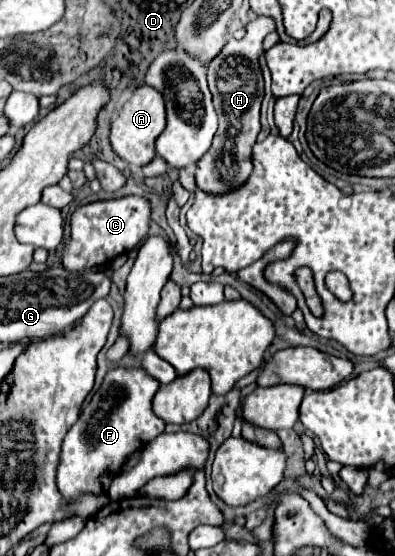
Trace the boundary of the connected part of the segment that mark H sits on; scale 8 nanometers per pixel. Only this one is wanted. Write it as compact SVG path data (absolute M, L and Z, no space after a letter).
M256 18L248 22L242 40L228 40L222 54L208 66L208 86L214 96L214 108L220 118L220 128L210 150L196 164L196 184L206 194L228 194L242 186L252 174L252 146L260 132L260 104L264 98L264 80L260 70L262 40L274 32L272 18Z

